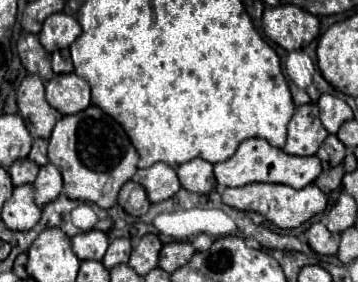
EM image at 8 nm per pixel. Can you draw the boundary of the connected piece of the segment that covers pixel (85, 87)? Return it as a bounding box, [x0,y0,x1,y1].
[47,72,91,114]

